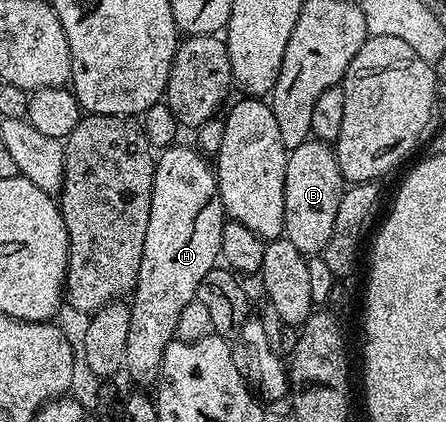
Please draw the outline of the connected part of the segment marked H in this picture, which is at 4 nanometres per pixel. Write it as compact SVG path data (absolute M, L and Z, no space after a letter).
M179 146L166 148L155 165L149 229L145 229L141 269L129 303L131 316L125 345L125 371L139 383L158 376L165 349L176 338L175 330L183 310L196 302L205 273L221 259L219 250L225 212L219 196L219 181L212 164L194 146Z

